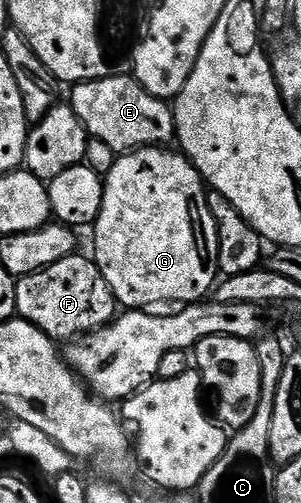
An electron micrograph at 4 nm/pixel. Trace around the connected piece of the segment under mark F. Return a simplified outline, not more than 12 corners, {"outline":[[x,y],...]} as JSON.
{"outline":[[88,255],[16,283],[19,320],[57,343],[112,324],[117,299]]}

